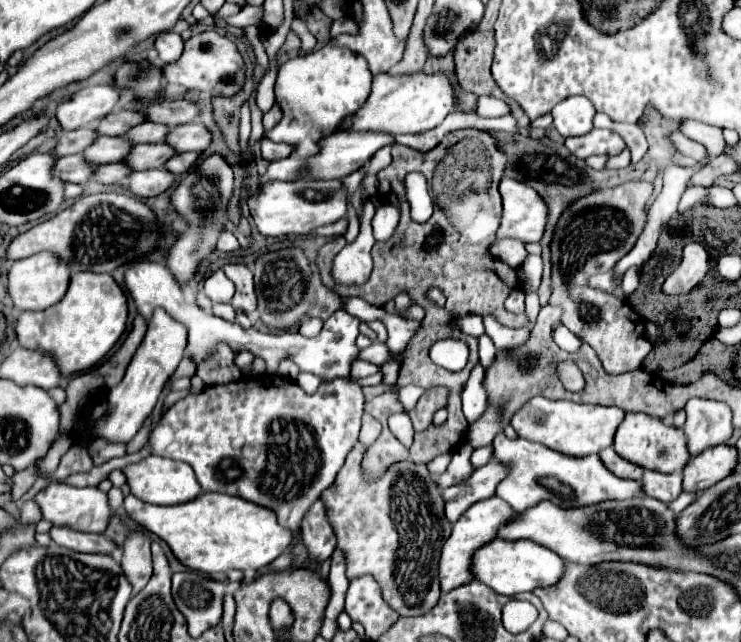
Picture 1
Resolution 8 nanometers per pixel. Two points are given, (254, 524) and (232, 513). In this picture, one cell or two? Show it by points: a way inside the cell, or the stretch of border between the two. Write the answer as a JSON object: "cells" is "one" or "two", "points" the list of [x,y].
{"cells":"one","points":[[233,516]]}

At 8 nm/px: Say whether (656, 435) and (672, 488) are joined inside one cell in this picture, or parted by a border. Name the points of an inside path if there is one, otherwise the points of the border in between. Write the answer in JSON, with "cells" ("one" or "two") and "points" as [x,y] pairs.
{"cells":"two","points":[[645,470],[653,470],[656,472],[663,472],[666,474],[672,472],[683,472]]}

